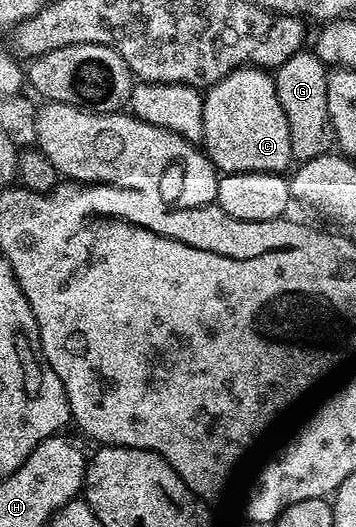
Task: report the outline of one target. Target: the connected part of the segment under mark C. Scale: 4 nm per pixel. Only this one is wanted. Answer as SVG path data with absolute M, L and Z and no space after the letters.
M260 67L232 69L227 76L208 86L203 93L203 152L222 174L226 173L279 173L294 164L291 151L291 133L287 131L287 115L279 107L272 76Z

